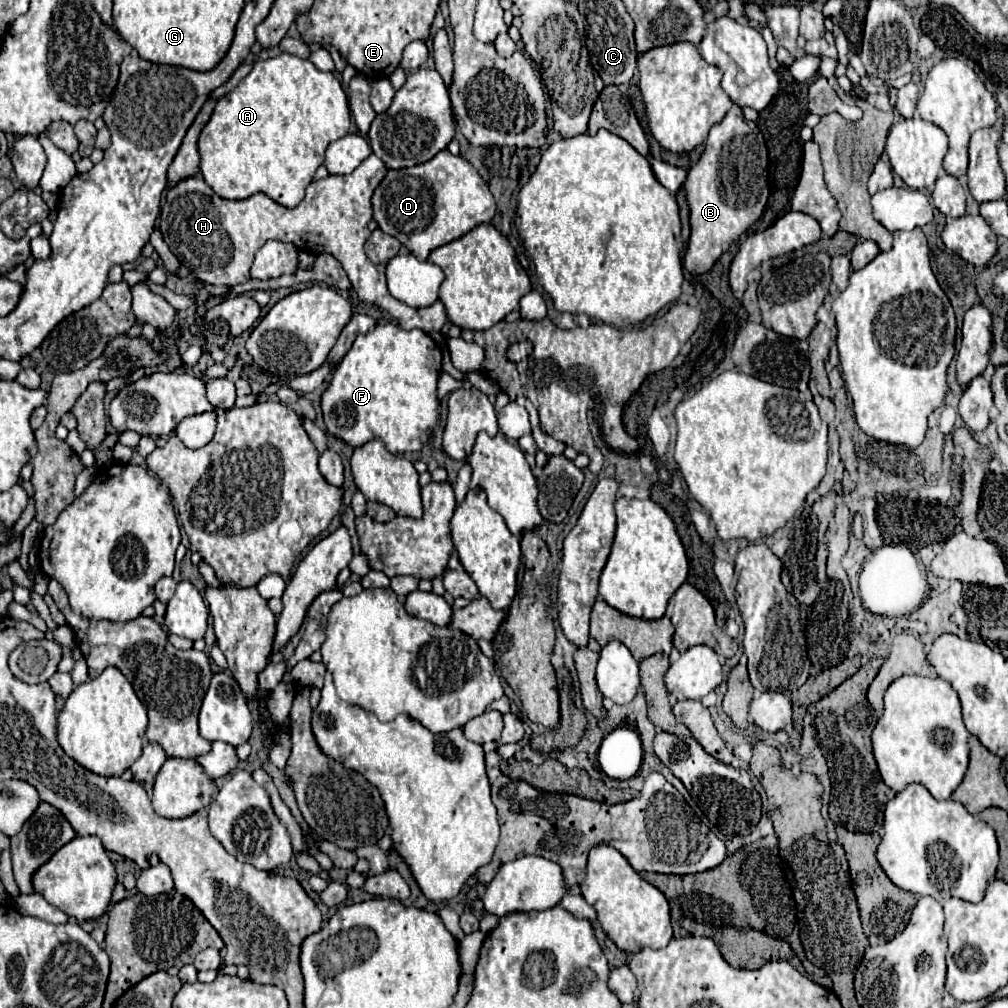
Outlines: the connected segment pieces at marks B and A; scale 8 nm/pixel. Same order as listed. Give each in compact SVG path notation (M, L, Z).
M733 106L727 116L711 128L705 140L705 152L697 164L691 166L683 186L687 192L691 226L683 264L693 274L705 274L719 256L761 218L769 198L765 140L757 126L743 118L739 106Z
M279 54L275 58L255 62L253 70L235 86L235 90L217 102L199 136L199 170L203 180L221 198L243 200L263 192L277 204L295 208L303 200L305 188L313 180L315 170L323 164L329 142L343 138L349 132L349 126L351 112L341 82L331 72L317 70L309 60Z

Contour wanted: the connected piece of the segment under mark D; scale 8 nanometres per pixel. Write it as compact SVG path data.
M441 150L423 164L389 170L375 188L371 204L373 220L379 228L395 236L415 258L427 258L431 250L465 236L475 226L491 222L495 216L495 200L487 182L467 160L447 150Z

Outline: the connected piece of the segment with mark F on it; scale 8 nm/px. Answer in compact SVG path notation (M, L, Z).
M377 324L369 334L357 336L321 394L321 410L327 434L353 448L379 438L391 454L421 450L429 442L433 426L439 418L437 380L441 374L441 358L441 350L435 340L417 328L403 330L395 324Z

